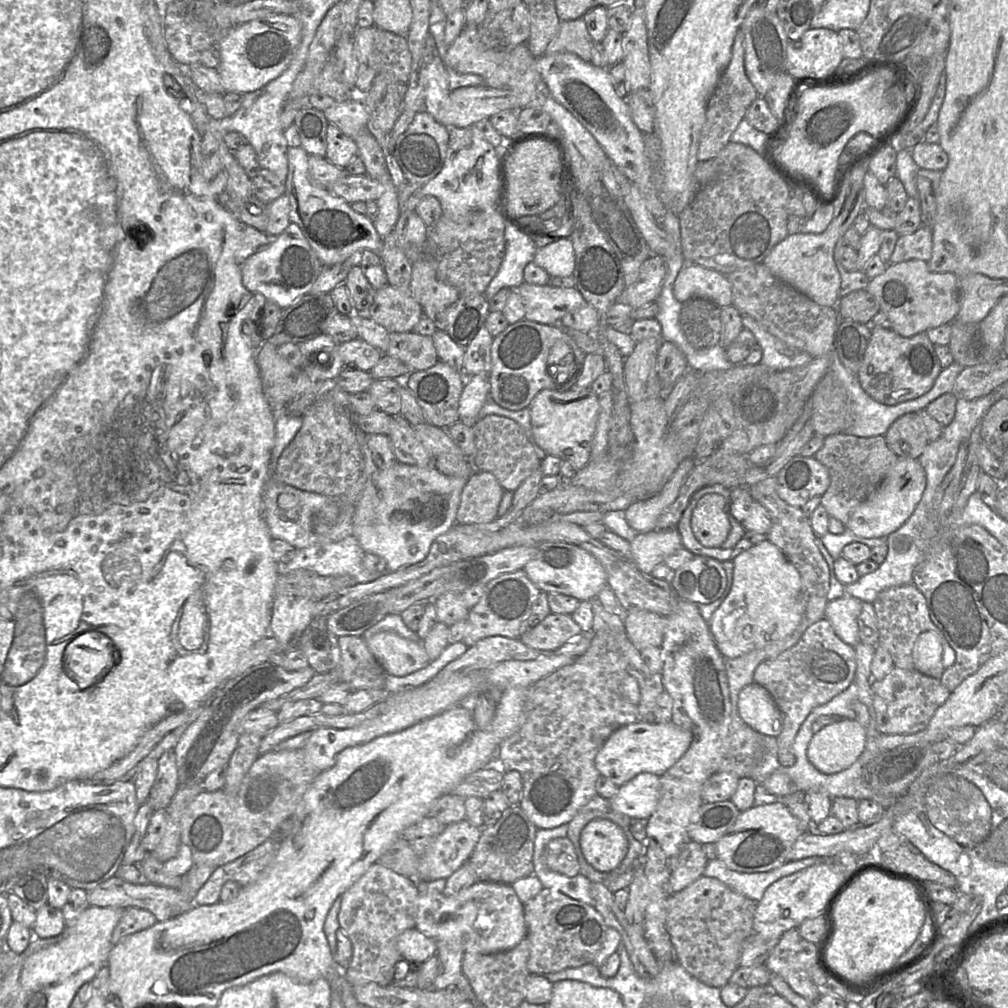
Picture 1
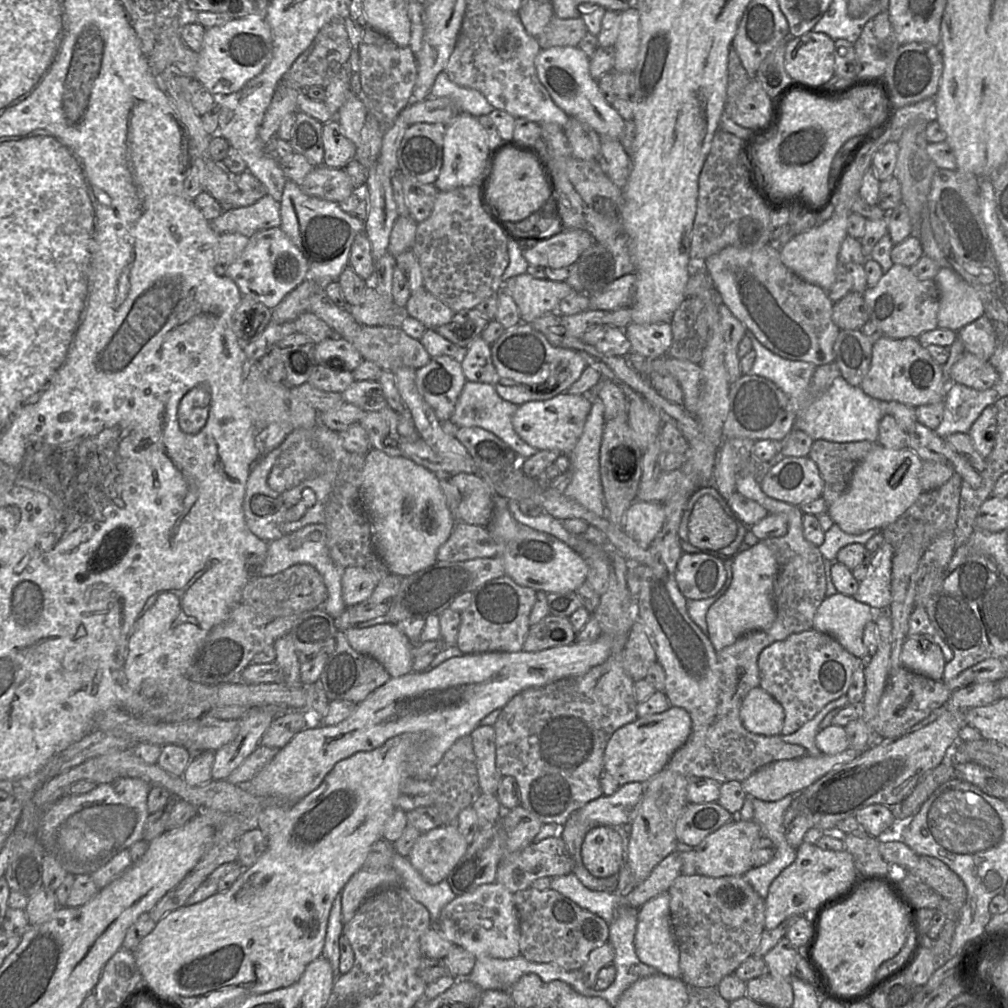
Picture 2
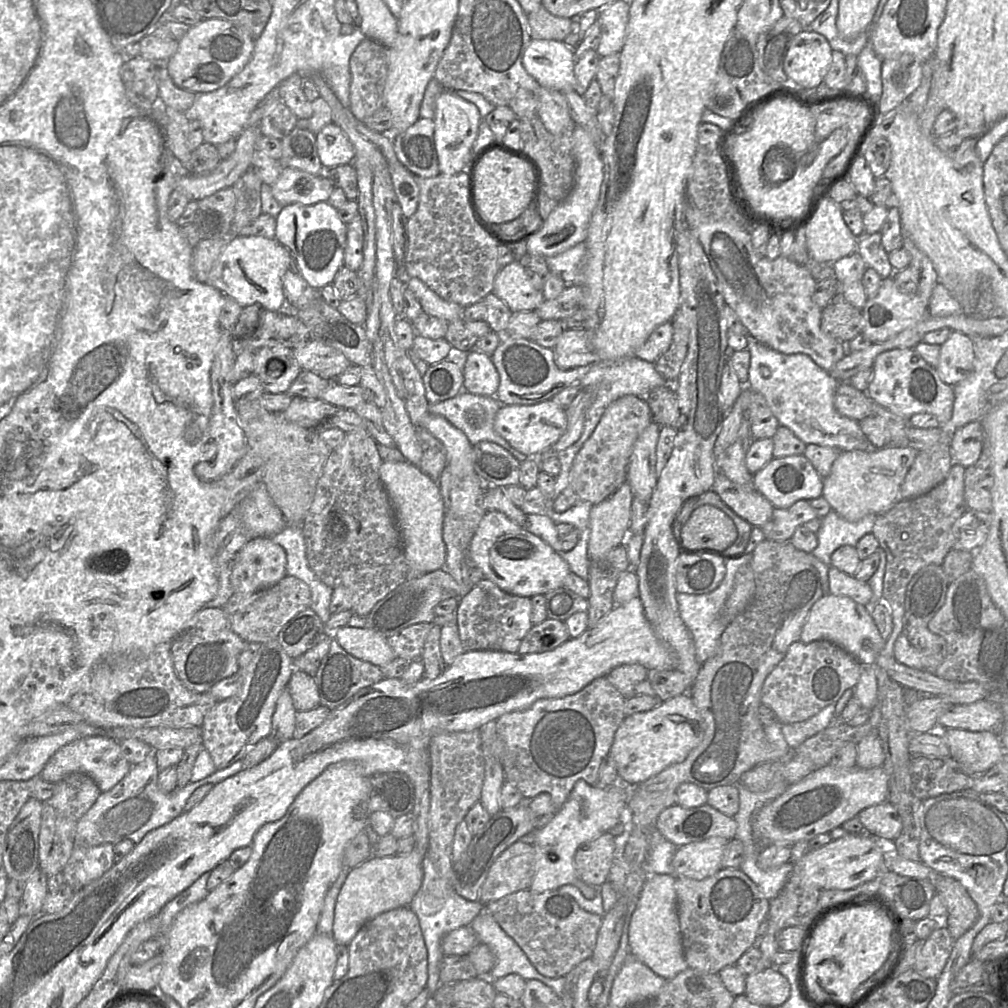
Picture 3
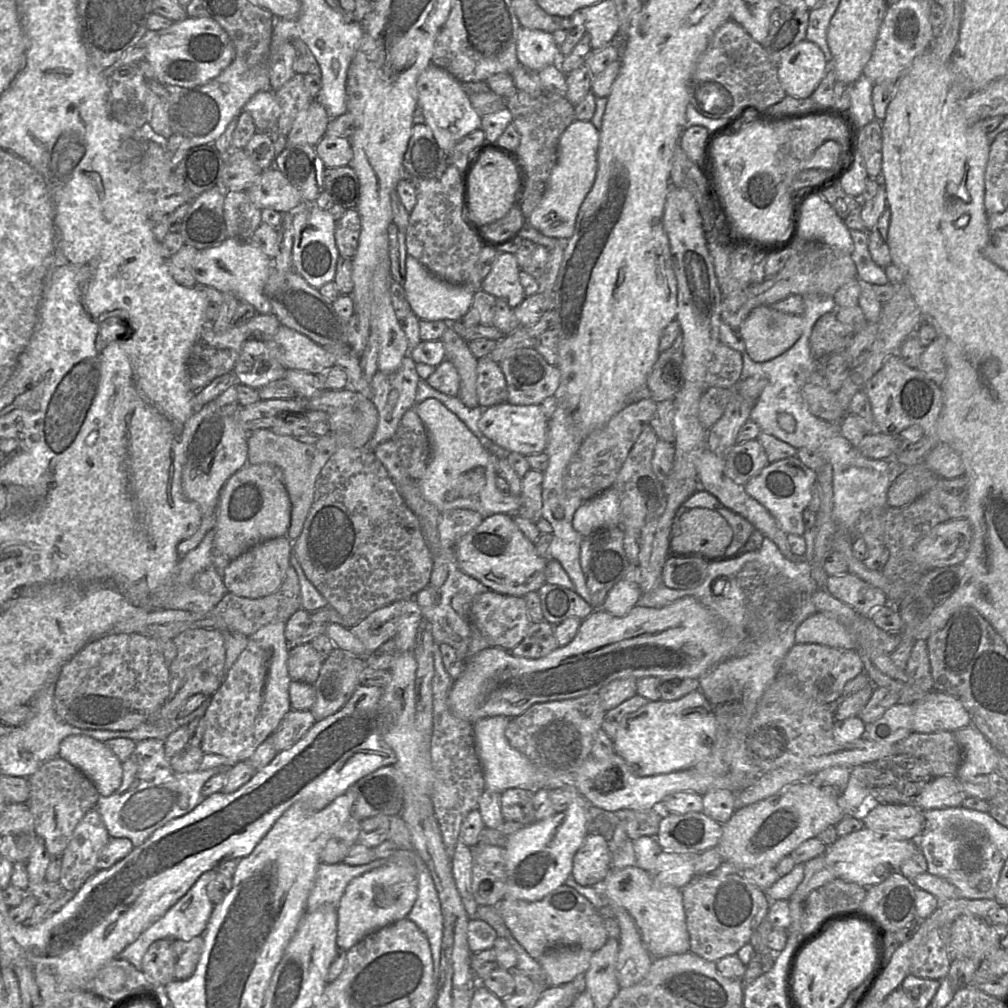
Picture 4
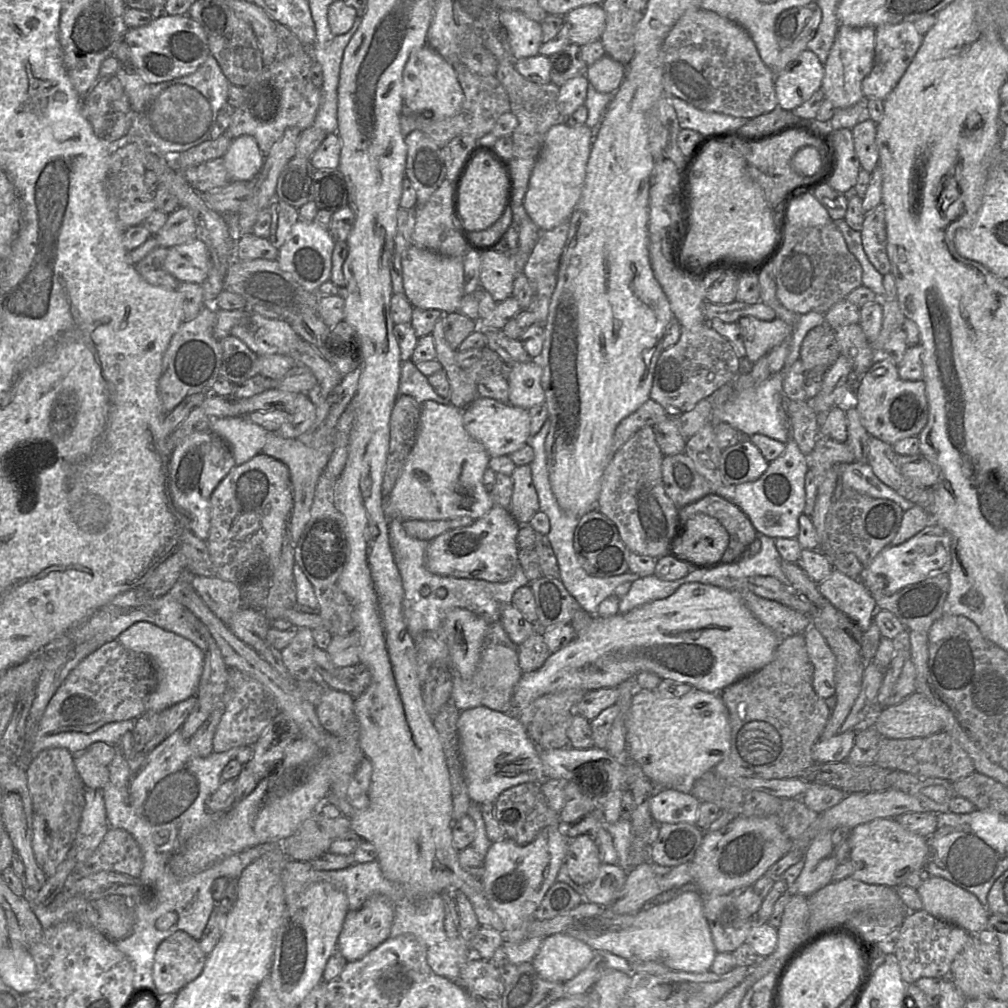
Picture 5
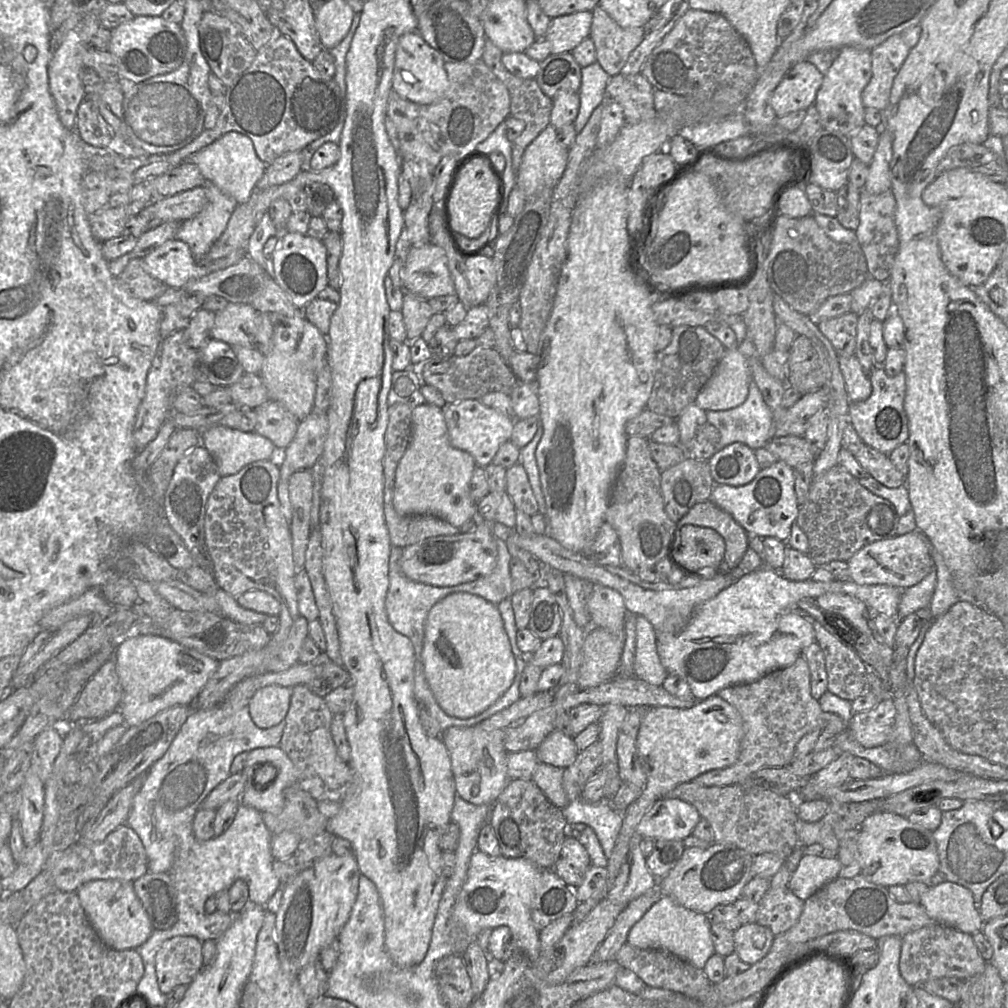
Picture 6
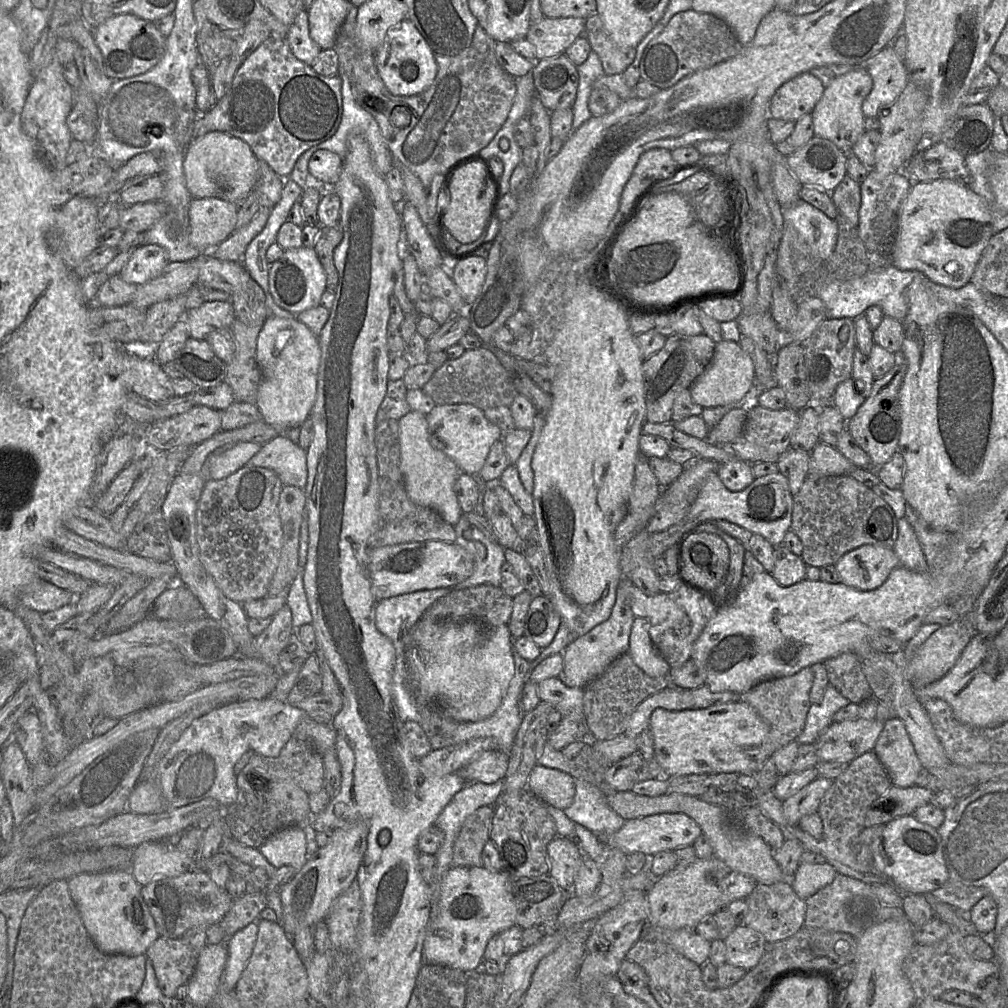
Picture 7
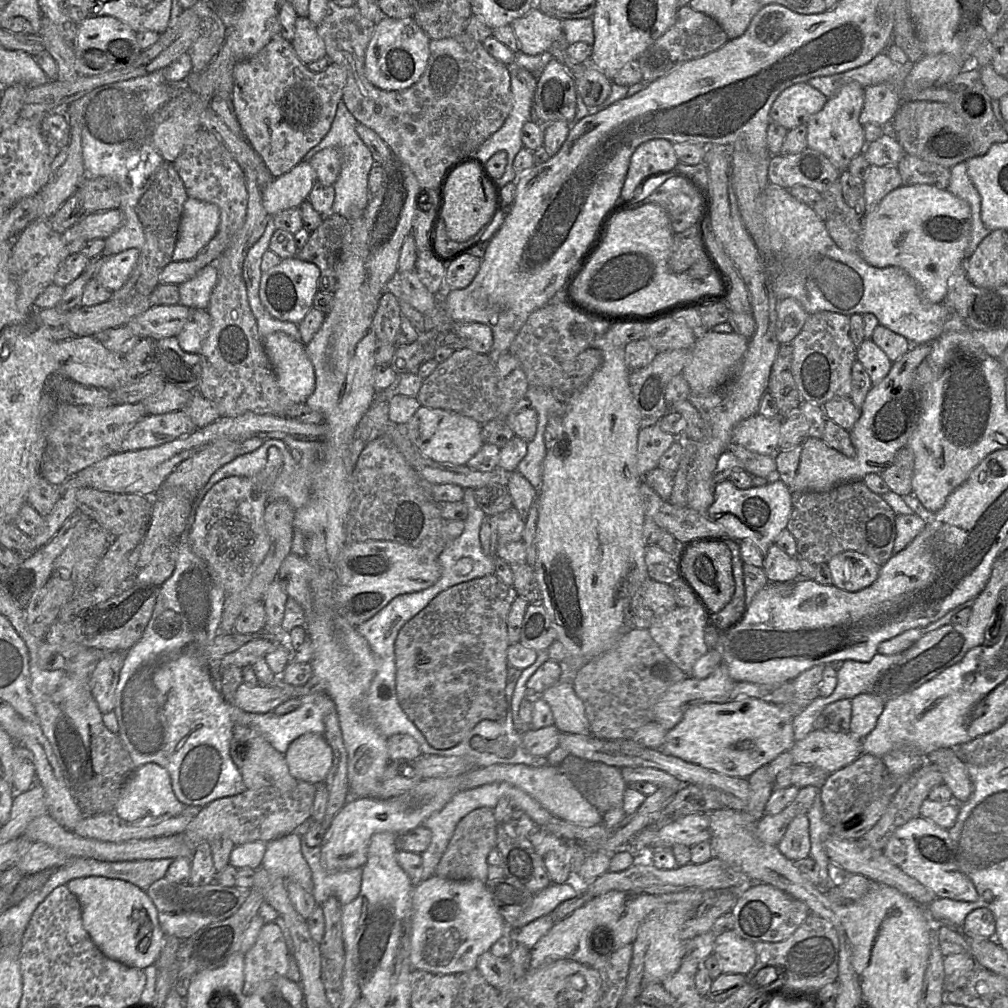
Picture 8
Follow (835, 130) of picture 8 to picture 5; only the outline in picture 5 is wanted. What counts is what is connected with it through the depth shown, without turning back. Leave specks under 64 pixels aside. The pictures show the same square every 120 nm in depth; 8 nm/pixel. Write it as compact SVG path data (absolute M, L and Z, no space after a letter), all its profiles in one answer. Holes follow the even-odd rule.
M839 25L824 65L824 78L821 85L825 99L831 101L836 110L849 108L864 97L861 86L863 79L873 67L875 39L876 28Z

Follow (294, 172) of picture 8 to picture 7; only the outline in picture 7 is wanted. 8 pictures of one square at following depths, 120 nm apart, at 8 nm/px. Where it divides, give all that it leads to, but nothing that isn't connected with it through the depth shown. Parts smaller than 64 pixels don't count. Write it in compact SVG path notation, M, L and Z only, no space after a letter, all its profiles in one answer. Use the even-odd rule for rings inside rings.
M261 206L246 226L235 231L214 249L214 256L224 261L242 262L248 245L264 228L271 210L270 207Z

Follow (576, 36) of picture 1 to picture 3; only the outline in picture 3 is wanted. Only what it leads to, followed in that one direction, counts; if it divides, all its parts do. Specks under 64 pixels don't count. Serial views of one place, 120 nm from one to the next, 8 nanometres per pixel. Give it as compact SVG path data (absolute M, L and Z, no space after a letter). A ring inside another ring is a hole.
M543 7L528 14L527 22L532 39L560 42L569 34L572 24L570 19L553 16Z

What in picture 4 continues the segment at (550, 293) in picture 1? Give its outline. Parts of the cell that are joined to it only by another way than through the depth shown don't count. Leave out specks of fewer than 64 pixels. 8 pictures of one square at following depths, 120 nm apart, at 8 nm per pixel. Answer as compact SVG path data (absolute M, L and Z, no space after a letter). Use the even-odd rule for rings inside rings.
M499 252L480 289L505 301L513 309L526 298L519 279L520 271L514 254Z

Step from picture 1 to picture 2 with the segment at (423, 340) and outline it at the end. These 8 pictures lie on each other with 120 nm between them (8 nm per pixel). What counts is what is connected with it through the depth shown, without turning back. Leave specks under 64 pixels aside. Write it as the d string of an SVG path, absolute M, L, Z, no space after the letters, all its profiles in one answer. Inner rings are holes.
M361 325L356 334L346 340L353 344L364 360L372 361L391 372L403 366L418 370L432 359L419 340L408 336L400 328Z

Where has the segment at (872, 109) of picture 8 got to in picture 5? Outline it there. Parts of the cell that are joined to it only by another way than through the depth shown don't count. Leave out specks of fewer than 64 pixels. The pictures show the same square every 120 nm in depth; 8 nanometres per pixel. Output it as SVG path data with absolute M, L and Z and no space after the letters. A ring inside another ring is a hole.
M913 22L884 24L876 28L873 67L862 81L862 92L867 98L885 100L895 88L911 63L923 40Z

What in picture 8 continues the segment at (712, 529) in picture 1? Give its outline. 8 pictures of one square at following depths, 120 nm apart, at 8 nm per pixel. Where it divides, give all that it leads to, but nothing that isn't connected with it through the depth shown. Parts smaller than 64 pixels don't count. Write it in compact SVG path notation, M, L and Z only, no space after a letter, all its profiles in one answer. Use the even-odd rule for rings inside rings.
M721 540L693 545L684 557L682 570L689 587L698 595L705 612L715 614L730 602L735 589L732 556L729 548Z

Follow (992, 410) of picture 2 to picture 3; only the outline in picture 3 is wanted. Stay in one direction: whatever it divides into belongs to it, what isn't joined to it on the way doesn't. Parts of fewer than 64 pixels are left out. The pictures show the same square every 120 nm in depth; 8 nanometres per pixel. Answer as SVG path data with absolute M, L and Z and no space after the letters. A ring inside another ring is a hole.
M980 421L970 422L952 432L950 438L950 456L955 464L964 468L978 461L985 443Z

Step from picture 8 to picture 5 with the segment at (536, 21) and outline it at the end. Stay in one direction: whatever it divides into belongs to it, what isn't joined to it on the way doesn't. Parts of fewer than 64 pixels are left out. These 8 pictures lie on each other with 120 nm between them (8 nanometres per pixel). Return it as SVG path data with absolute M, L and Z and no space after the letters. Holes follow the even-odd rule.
M600 4L577 7L563 17L569 25L570 44L580 47L599 40L605 29L605 13Z

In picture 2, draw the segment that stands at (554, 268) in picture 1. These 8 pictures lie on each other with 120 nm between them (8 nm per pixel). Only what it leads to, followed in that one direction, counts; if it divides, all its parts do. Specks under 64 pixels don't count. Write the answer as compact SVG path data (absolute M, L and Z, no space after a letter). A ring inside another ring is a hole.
M564 228L558 234L543 235L533 242L535 244L529 249L522 249L523 257L530 265L567 268L593 244L594 238L586 230Z

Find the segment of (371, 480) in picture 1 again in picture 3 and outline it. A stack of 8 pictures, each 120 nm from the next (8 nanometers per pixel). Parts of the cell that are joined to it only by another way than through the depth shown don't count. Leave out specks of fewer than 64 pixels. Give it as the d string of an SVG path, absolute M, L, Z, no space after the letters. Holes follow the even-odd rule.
M407 460L383 461L379 474L392 502L405 558L411 569L426 573L443 568L446 556L443 540L444 501L437 483Z

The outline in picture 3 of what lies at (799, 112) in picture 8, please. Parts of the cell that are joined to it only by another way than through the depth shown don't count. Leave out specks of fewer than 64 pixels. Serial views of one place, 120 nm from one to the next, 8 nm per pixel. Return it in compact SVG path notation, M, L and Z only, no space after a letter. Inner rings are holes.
M804 29L797 34L783 62L783 70L792 83L790 89L816 88L829 70L832 51L827 39L819 33Z

